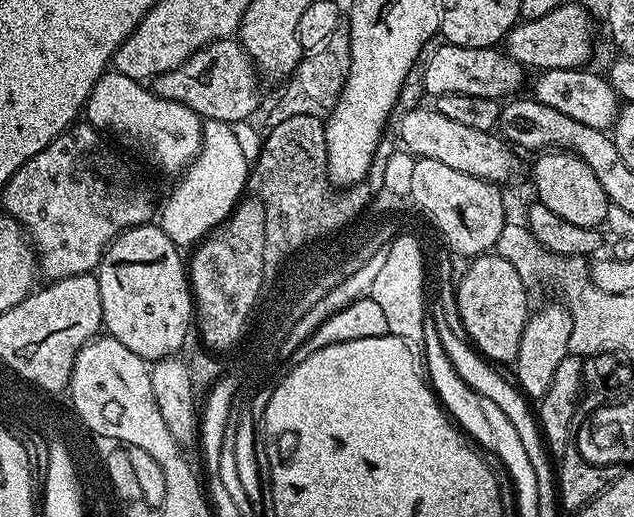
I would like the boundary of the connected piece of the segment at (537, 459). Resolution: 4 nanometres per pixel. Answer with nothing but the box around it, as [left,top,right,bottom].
[430,288,556,488]

